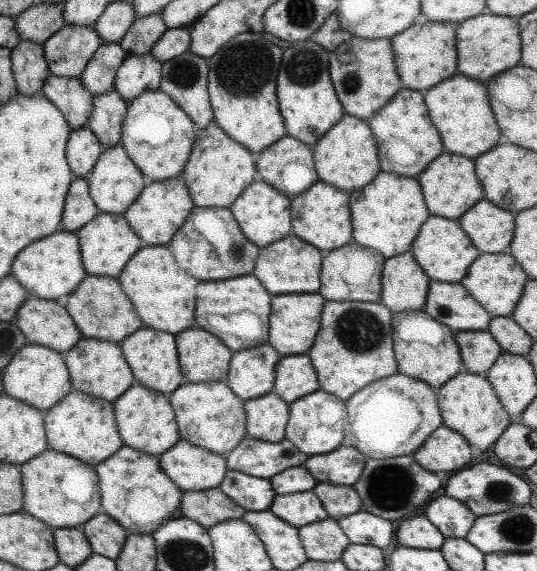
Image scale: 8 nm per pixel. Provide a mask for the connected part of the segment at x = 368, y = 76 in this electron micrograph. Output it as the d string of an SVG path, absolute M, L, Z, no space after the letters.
M352 36L329 51L328 71L333 90L344 112L355 118L368 119L401 88L388 38L364 39Z

